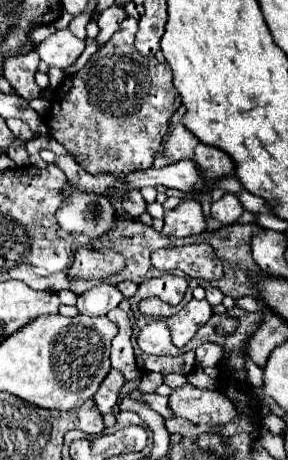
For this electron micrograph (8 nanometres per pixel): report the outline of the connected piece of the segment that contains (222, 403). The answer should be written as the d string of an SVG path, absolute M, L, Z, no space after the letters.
M184 383L182 387L172 389L170 407L176 415L198 425L228 425L232 419L240 419L236 405L230 399L226 399L222 391L202 391L202 389L196 389L192 383Z

